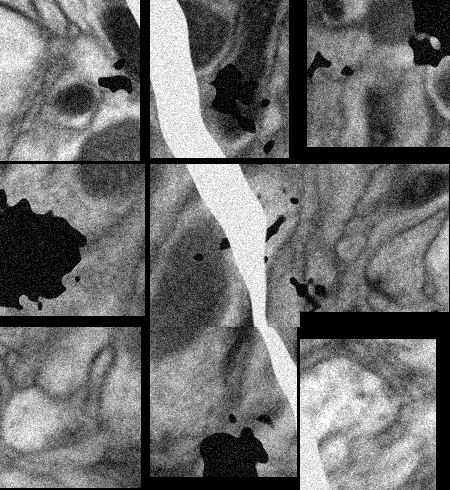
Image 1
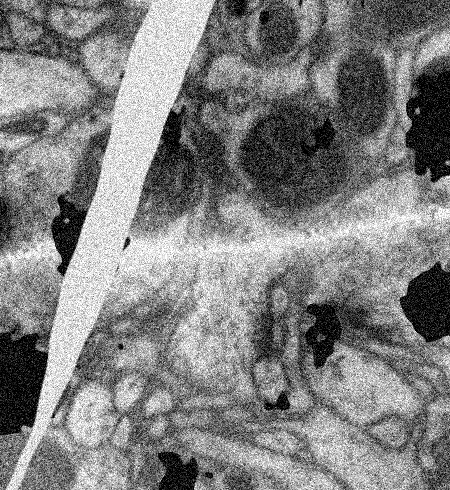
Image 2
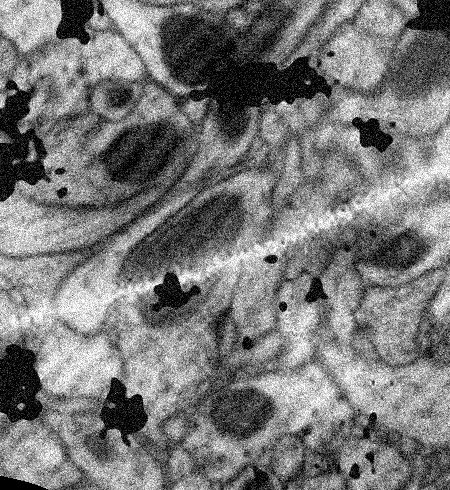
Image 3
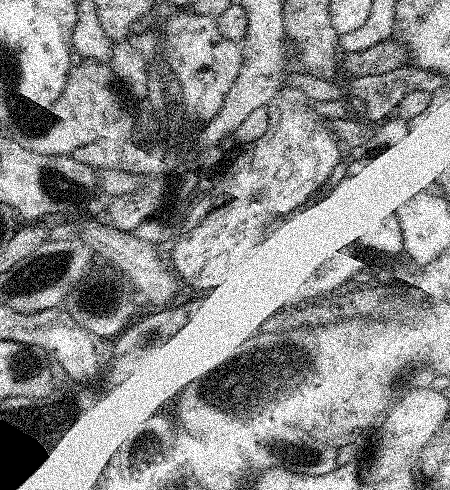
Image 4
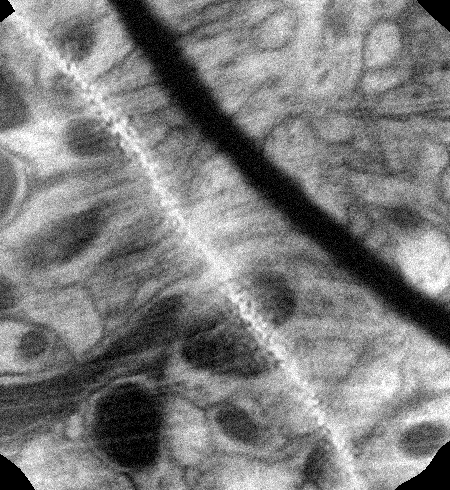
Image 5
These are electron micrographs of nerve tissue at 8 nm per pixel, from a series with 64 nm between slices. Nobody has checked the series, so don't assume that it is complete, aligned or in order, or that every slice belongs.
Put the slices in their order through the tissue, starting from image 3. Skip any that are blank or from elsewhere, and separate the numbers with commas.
3, 1, 5, 4, 2

